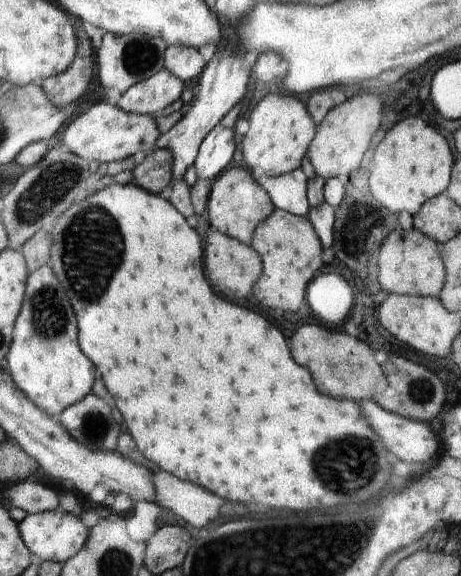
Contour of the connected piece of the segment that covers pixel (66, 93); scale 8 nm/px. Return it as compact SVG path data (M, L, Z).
M73 19L78 35L78 49L74 63L63 73L40 81L47 99L55 107L67 107L85 93L93 76L91 38L86 34L79 21Z

